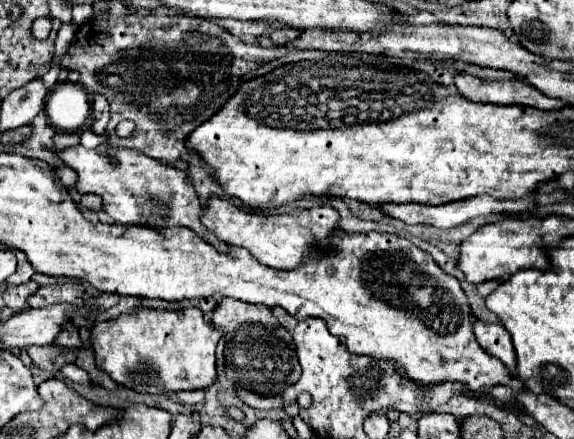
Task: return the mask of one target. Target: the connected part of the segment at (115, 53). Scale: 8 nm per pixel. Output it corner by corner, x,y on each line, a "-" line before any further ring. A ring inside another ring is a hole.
146,21
140,27
140,35
132,35
132,37
134,37
132,41
110,43
110,53
108,53
110,59
80,57
82,53
70,51
70,53
66,53
66,57
62,57
62,67
80,71
84,89
88,93
100,93
108,99
108,103
110,103
110,121
106,127
108,147
142,151
144,155
148,155
152,159
162,159
166,163
180,159
180,155
184,155
184,153
190,153
190,149
186,149
186,145
184,145
184,139
190,135
190,131
194,131
194,127
198,127
198,123
204,123
206,119
210,119
210,115
214,115
218,111
218,107
222,107
226,103
226,99
230,95
234,95
234,91
238,89
240,77
244,73
248,73
256,65
262,65
276,57
284,57
288,53
286,49
264,49
264,47
244,45
238,37
232,37
224,29
220,29
218,33
202,33
202,31
178,29
176,25
166,29
152,21
-
128,93
134,93
134,101
128,97
-
124,119
130,119
136,123
136,131
132,133
132,137
138,135
140,137
138,143
128,143
128,141
116,137
114,127

